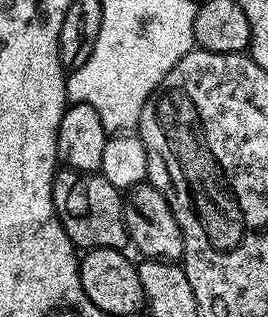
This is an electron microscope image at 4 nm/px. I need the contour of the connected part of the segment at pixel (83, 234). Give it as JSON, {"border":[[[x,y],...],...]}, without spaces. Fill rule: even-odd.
{"border":[[[72,168],[56,171],[53,182],[53,206],[65,234],[76,249],[128,247],[127,227],[123,221],[124,197],[99,172],[78,172]]]}

